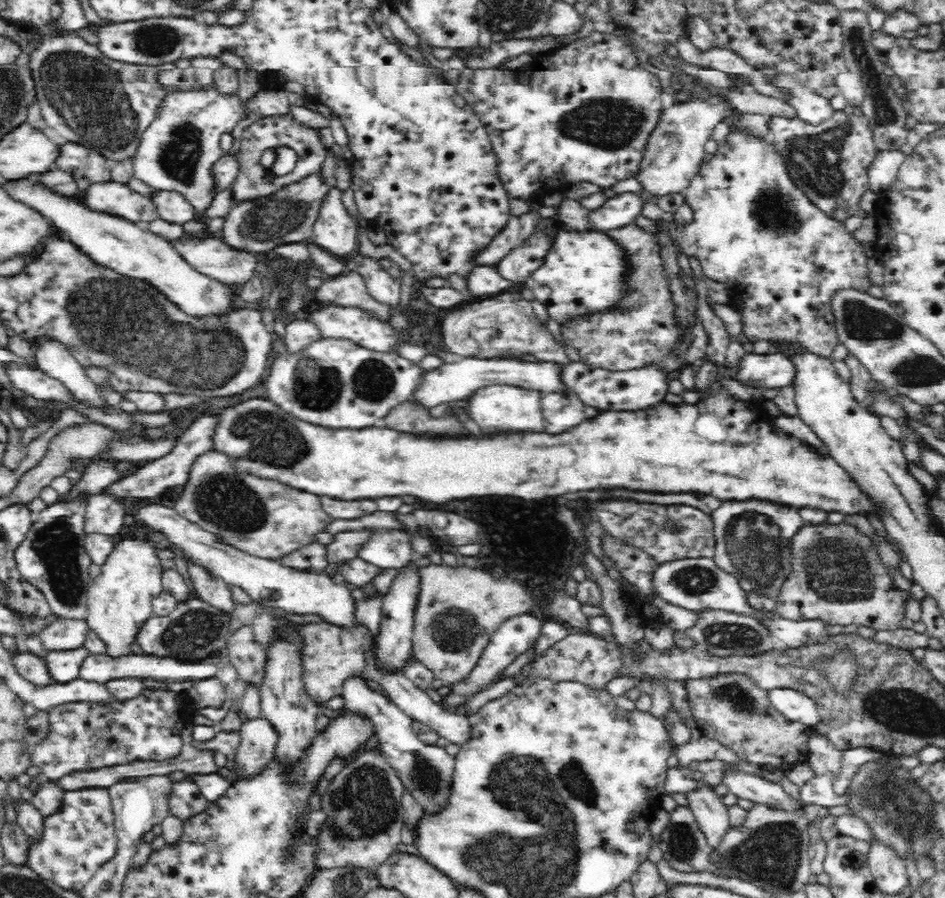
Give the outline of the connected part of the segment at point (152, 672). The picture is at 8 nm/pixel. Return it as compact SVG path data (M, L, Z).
M88 652L79 668L79 677L92 682L106 683L109 680L122 677L152 678L159 682L195 682L215 676L215 658L209 657L198 661L179 661L173 658L156 657L146 654L112 658L106 654Z

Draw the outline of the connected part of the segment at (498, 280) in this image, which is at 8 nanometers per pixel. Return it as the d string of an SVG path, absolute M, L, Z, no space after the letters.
M495 265L475 267L466 279L466 288L474 299L500 294L514 284L512 281L502 279Z

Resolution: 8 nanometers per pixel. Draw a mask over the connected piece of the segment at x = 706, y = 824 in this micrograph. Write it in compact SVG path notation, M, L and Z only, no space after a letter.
M700 779L700 788L685 794L688 808L693 812L699 828L704 832L709 846L716 850L724 835L731 828L727 806L722 802L713 787Z

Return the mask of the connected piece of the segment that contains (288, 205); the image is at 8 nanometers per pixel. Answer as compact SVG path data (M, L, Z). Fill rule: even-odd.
M319 174L270 194L264 198L256 198L246 202L236 202L228 212L230 219L222 226L223 244L232 250L247 253L268 252L276 246L293 242L309 242L312 227L321 205L322 197L330 188Z

